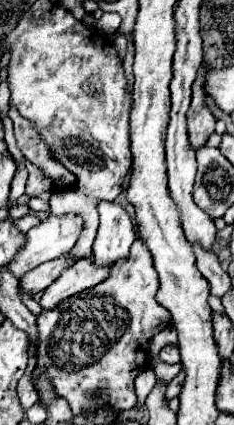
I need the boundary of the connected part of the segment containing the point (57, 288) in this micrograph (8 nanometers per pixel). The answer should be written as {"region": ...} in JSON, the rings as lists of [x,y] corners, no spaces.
{"region":[[[85,257],[85,259],[77,261],[75,265],[65,269],[61,273],[61,277],[57,281],[53,281],[43,291],[43,297],[39,301],[41,307],[45,307],[45,309],[55,307],[63,299],[67,299],[67,297],[71,297],[75,293],[81,293],[81,291],[85,291],[89,287],[99,285],[101,281],[105,281],[109,277],[109,269],[111,269],[111,265],[97,267],[91,257]]]}

